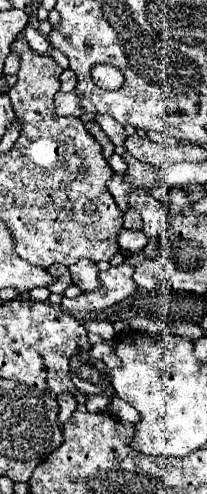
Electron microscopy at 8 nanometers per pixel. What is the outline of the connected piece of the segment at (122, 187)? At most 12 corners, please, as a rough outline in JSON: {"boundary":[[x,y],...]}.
{"boundary":[[122,174],[108,180],[108,192],[122,212],[128,210],[132,186],[124,182]]}

